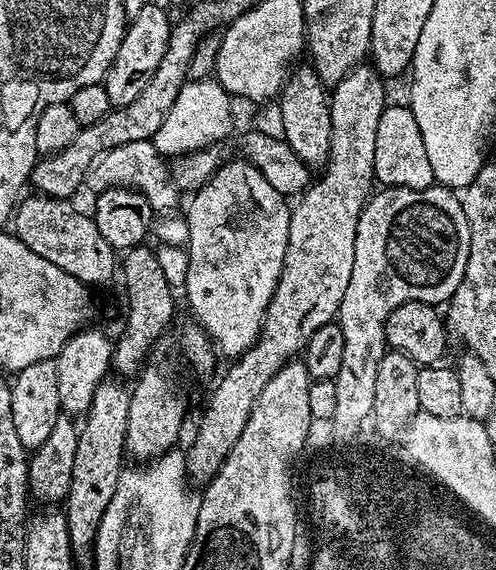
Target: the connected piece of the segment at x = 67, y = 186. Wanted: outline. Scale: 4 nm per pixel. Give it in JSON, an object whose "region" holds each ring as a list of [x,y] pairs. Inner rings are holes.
{"region":[[[135,98],[122,108],[110,107],[106,116],[101,116],[98,120],[93,120],[90,124],[86,123],[75,134],[75,142],[63,150],[54,154],[54,156],[41,156],[37,165],[33,168],[31,184],[40,195],[54,196],[60,200],[69,200],[75,194],[80,184],[85,183],[87,170],[107,150],[115,146],[127,146],[127,142],[143,142],[152,140],[155,130],[163,126],[163,118],[167,118],[167,110],[161,106],[153,104],[143,104],[140,98]]]}

